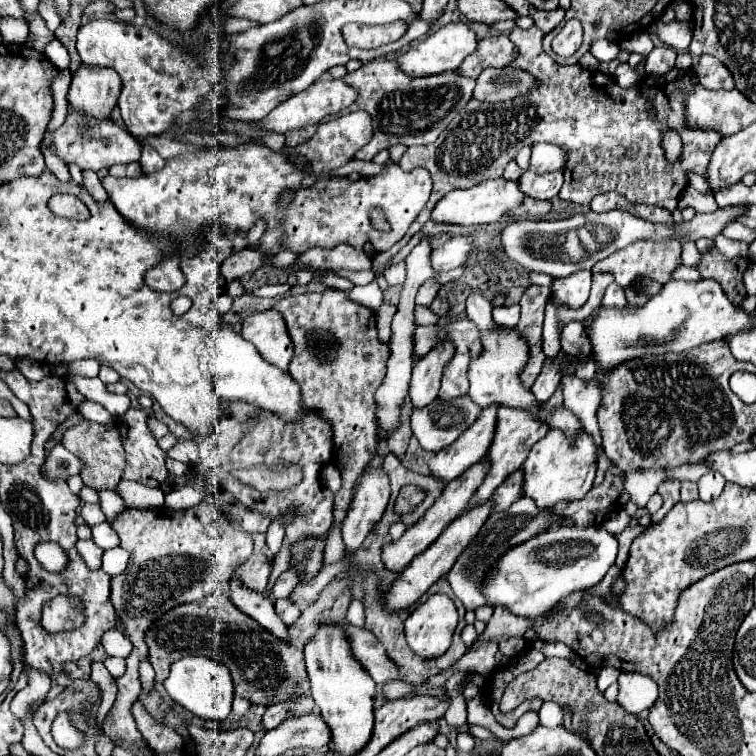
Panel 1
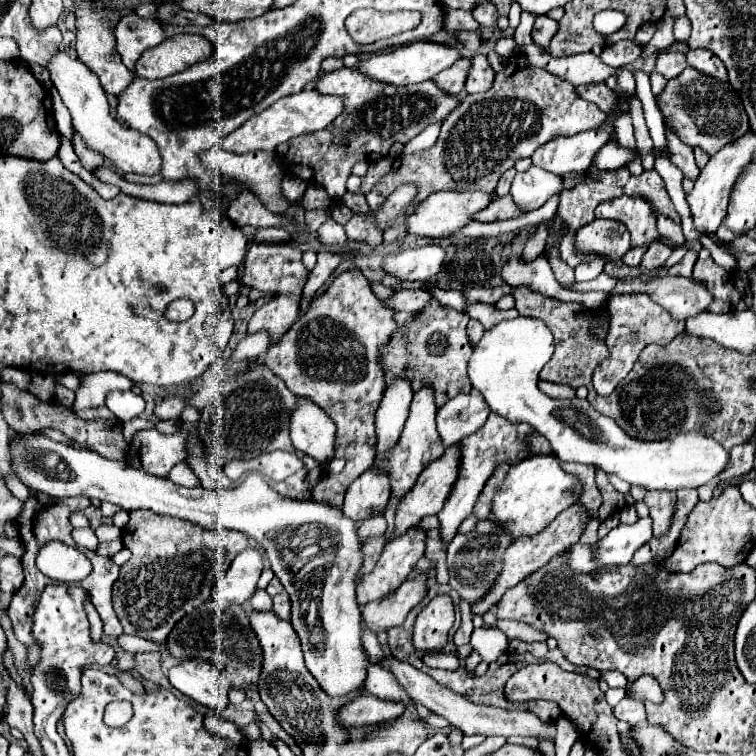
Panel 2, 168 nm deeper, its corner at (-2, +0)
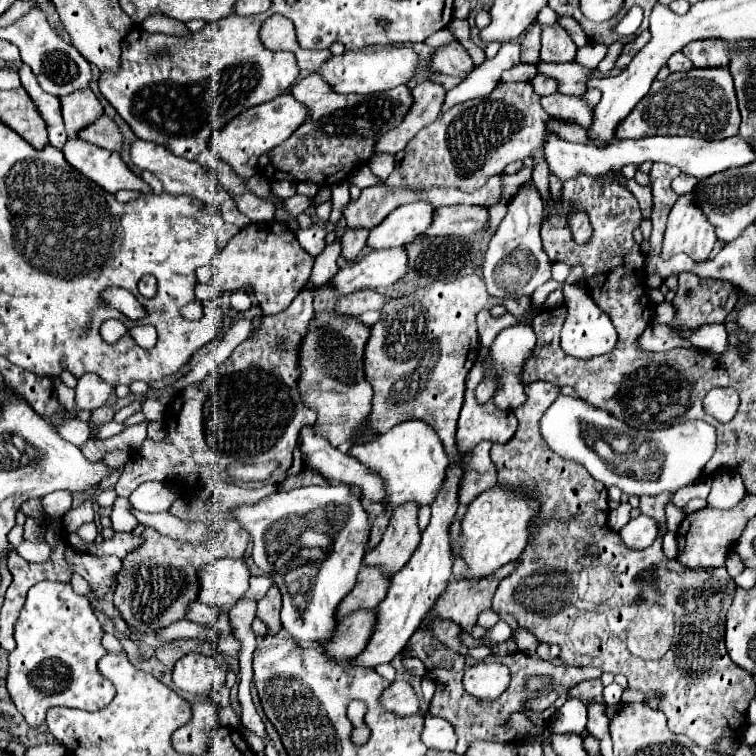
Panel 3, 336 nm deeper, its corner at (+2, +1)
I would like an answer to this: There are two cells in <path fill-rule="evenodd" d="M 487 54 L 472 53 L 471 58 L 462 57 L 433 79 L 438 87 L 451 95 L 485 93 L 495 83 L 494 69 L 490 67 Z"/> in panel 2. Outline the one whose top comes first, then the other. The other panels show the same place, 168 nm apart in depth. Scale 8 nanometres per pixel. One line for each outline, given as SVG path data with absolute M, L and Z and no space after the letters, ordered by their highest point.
M472 53L472 65L466 78L464 93L485 93L495 83L494 69L490 67L487 54Z
M462 57L461 59L457 59L450 67L447 67L444 71L440 71L433 81L438 87L443 88L451 95L462 95L471 65L471 58Z

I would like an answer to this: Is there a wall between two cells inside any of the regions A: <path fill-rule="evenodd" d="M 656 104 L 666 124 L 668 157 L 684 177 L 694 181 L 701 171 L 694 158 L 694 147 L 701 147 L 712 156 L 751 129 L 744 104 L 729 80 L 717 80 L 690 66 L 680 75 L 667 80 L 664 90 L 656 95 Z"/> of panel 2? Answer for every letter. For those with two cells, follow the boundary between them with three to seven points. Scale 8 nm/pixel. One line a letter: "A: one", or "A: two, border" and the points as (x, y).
A: two, border (666, 127), (670, 127), (685, 144), (693, 147)

